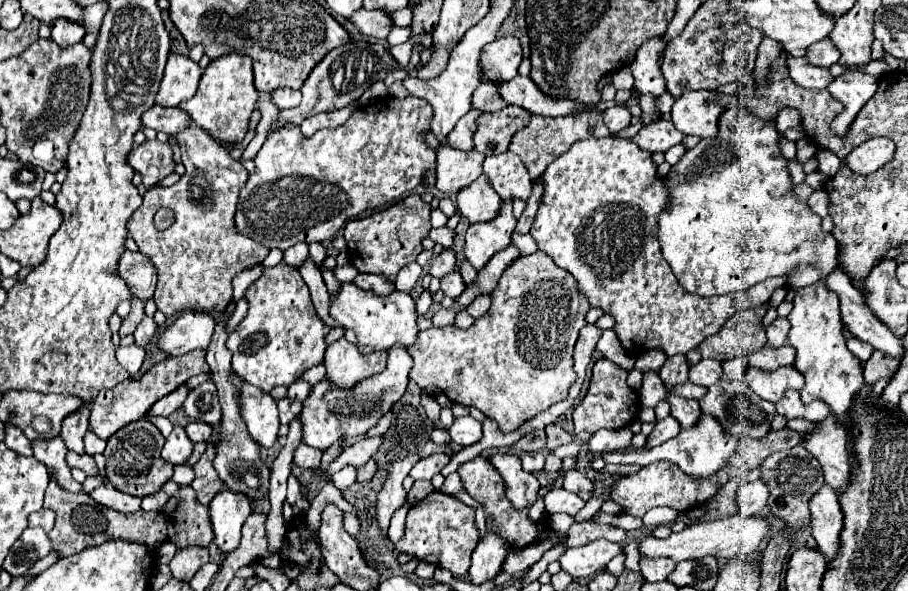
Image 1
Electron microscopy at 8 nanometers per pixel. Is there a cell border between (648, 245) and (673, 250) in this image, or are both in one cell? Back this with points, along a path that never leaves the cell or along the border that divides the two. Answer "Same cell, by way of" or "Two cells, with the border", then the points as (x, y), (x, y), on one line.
Two cells, with the border (665, 209), (660, 213), (658, 223), (658, 239), (661, 252), (667, 264), (675, 273), (676, 279), (684, 289)

